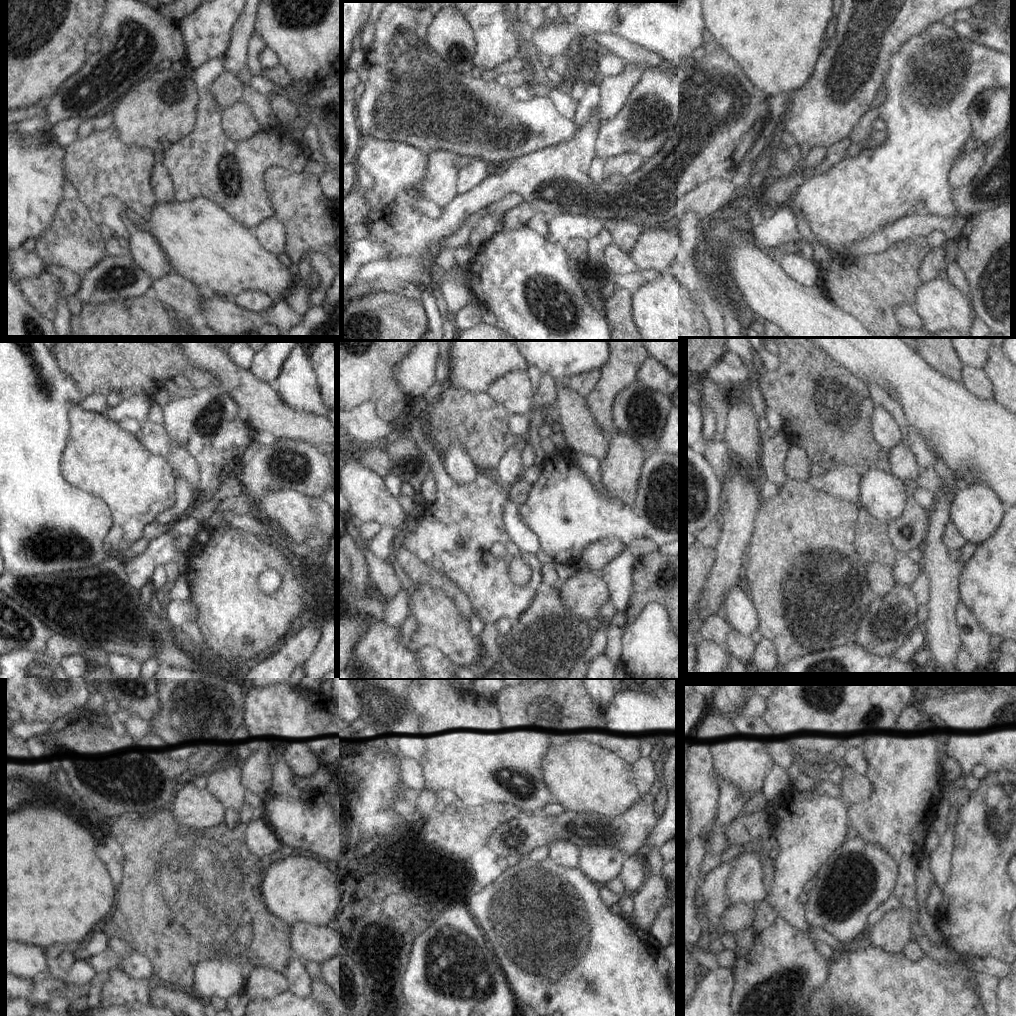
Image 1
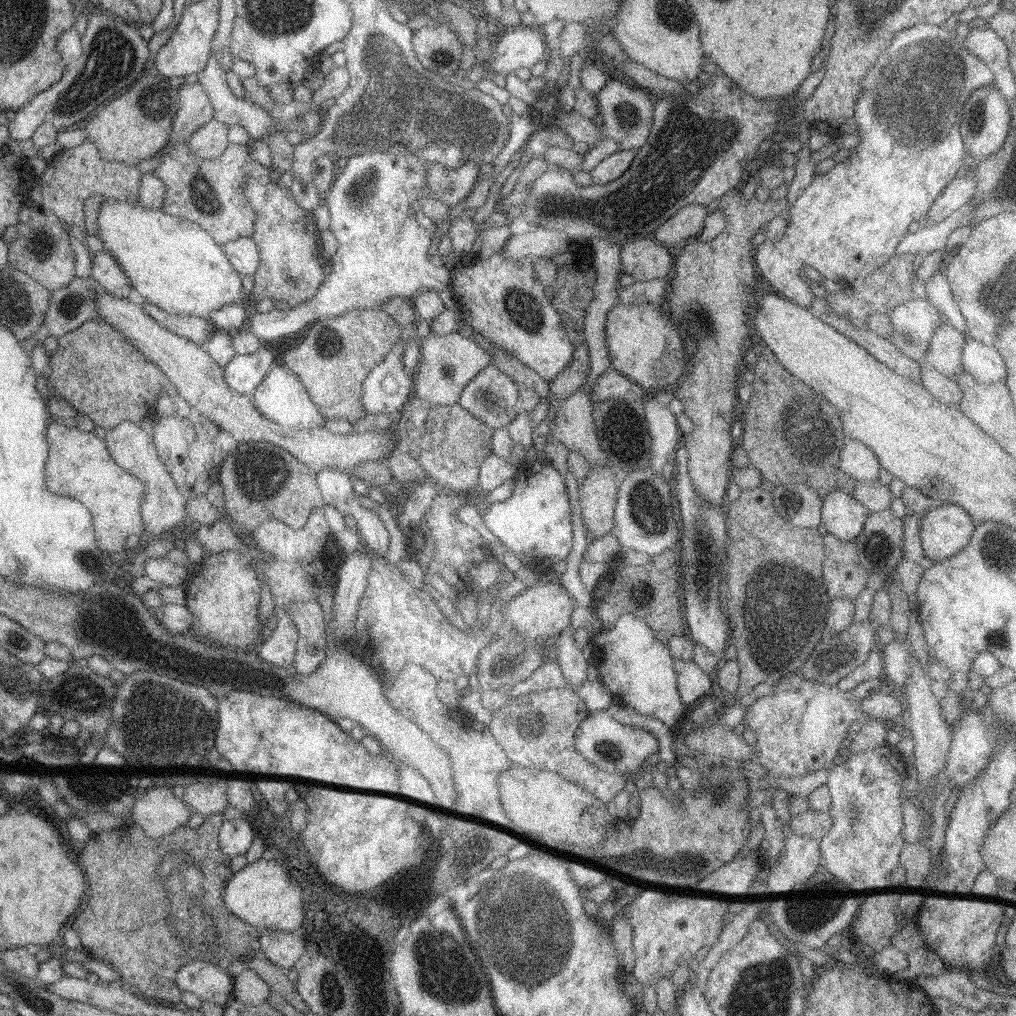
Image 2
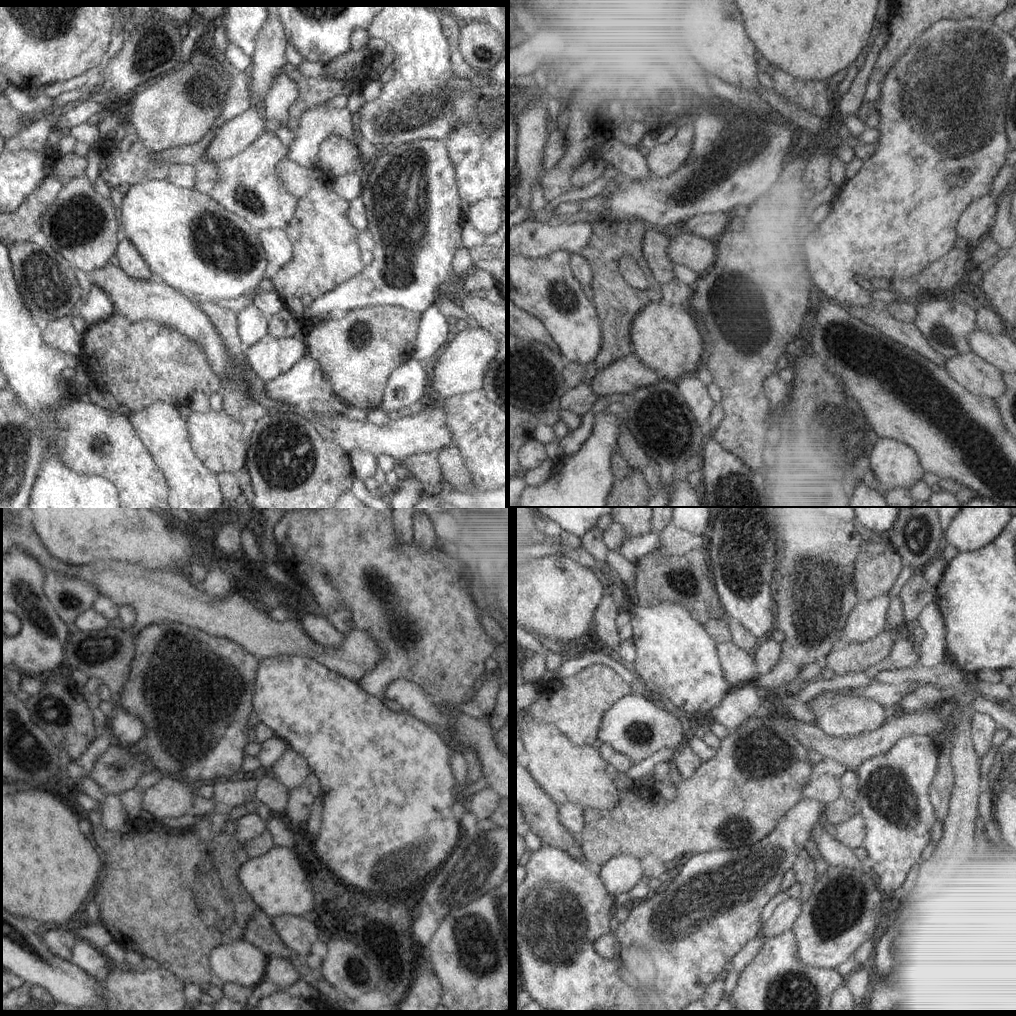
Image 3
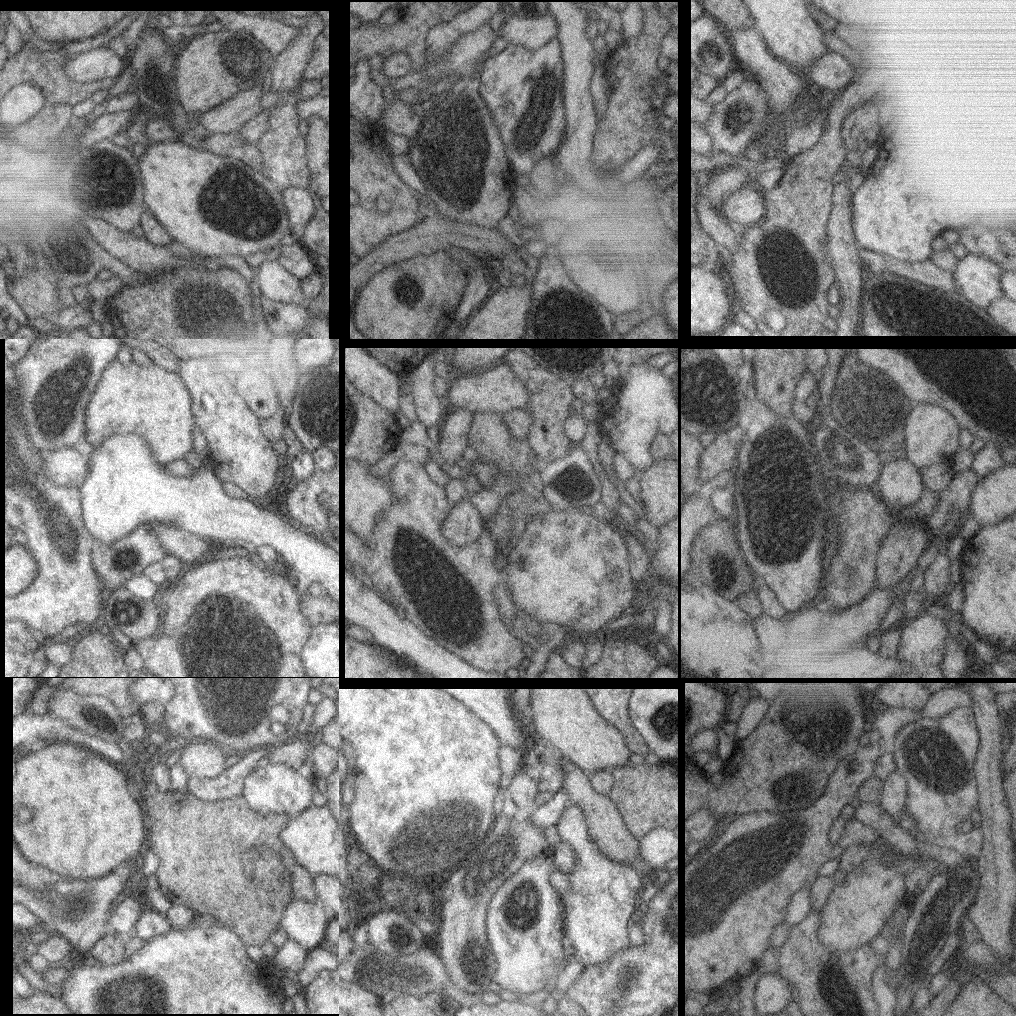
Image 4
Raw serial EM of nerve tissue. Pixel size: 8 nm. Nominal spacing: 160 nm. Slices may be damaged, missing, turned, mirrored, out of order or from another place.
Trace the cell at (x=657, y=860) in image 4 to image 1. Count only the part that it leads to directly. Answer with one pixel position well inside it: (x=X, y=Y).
(x=601, y=864)

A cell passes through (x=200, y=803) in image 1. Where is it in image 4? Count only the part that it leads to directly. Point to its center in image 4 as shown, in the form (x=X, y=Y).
(x=206, y=761)

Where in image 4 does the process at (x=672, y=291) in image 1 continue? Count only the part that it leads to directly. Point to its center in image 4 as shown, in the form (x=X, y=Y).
(x=697, y=300)

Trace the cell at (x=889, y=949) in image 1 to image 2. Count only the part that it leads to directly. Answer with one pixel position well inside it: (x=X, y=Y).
(x=876, y=926)

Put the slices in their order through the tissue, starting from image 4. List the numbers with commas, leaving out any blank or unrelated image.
4, 3, 2, 1

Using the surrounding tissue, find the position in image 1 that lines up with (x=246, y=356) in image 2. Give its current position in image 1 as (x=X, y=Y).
(x=262, y=349)

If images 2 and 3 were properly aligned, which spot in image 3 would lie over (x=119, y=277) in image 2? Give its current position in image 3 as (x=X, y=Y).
(x=153, y=260)

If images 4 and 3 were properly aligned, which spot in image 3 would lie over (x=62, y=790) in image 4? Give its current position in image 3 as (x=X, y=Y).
(x=15, y=826)

